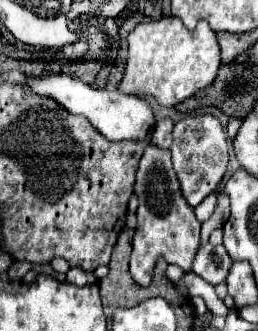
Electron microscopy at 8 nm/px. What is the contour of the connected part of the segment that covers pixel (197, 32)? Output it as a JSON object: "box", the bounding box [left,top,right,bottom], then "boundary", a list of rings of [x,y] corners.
{"box":[118,16,220,106],"boundary":[[[168,16],[138,24],[128,34],[128,58],[118,90],[134,96],[152,96],[160,106],[176,106],[194,96],[196,90],[210,86],[220,68],[220,48],[216,34],[200,20],[194,30],[188,30],[182,20]]]}

